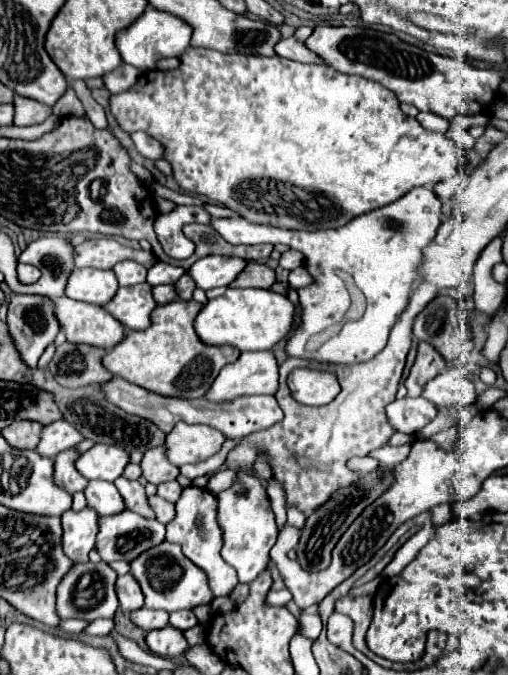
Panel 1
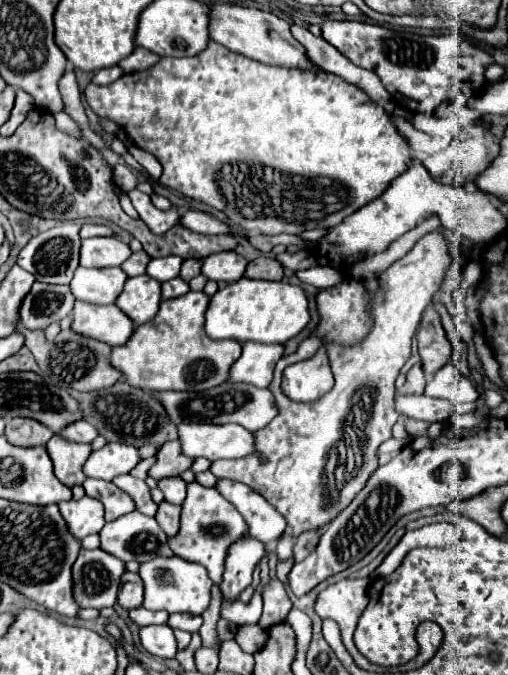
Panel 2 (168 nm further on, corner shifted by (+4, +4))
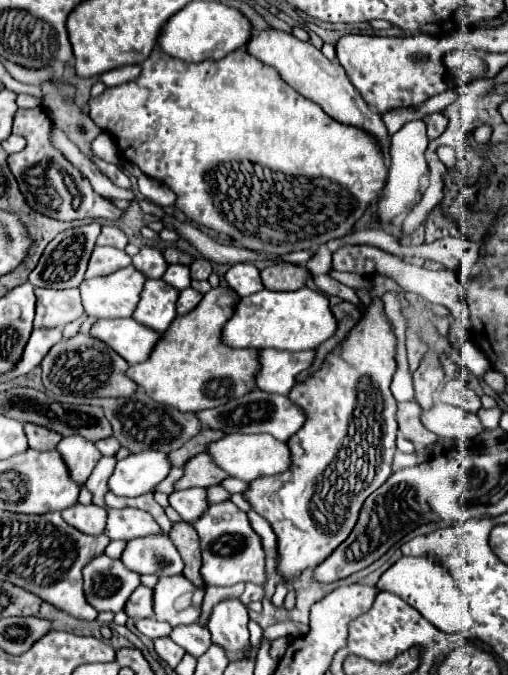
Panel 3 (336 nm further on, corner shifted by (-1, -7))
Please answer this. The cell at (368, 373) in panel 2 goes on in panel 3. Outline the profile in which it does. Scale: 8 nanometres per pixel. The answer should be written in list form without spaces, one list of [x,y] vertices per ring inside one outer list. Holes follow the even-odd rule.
[[[373,296],[371,306],[365,308],[361,320],[353,326],[347,338],[325,356],[323,366],[305,382],[297,382],[289,392],[289,400],[303,408],[307,418],[299,432],[287,442],[293,452],[293,468],[287,468],[277,476],[251,480],[243,492],[243,498],[251,504],[251,508],[261,514],[277,534],[277,564],[279,574],[285,578],[293,578],[301,570],[315,568],[323,562],[333,548],[351,534],[365,498],[391,476],[391,462],[397,452],[397,400],[389,390],[393,374],[397,372],[395,352],[397,336],[393,324],[385,314],[383,300]]]

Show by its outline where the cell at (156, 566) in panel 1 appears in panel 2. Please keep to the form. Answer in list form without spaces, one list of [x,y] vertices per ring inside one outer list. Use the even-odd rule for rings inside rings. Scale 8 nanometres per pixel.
[[[170,557],[170,559],[152,559],[140,565],[140,577],[144,581],[144,607],[158,611],[164,609],[168,613],[192,613],[192,615],[200,615],[208,601],[210,601],[210,587],[212,581],[206,575],[206,569],[196,565],[196,563],[188,563],[182,561],[180,557]]]

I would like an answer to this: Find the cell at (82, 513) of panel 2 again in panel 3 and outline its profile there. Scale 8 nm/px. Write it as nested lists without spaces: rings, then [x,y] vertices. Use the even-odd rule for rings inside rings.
[[[75,504],[71,508],[65,508],[61,512],[61,516],[67,524],[71,524],[73,528],[77,528],[83,534],[99,536],[105,530],[107,512],[105,512],[105,508],[99,508],[95,504],[89,504],[89,506]]]

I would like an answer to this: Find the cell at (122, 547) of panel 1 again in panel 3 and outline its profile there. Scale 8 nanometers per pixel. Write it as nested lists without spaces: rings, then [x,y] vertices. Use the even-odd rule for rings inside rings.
[[[167,534],[129,540],[121,554],[121,562],[137,574],[173,576],[183,572],[183,560]]]

